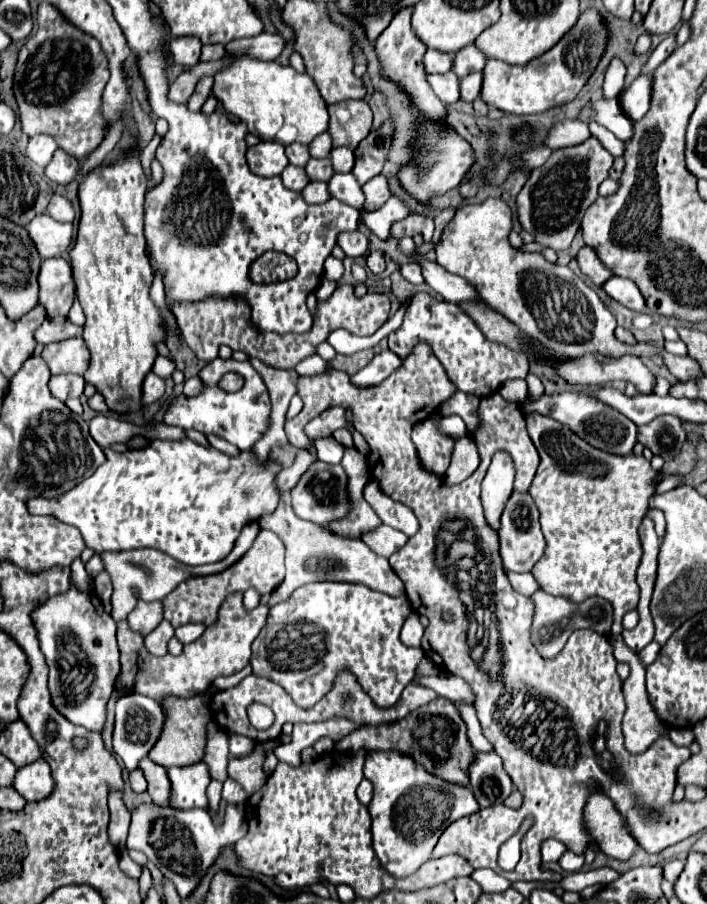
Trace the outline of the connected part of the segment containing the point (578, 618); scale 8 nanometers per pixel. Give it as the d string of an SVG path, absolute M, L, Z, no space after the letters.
M535 592L531 596L533 602L533 624L531 624L531 640L533 646L537 648L537 652L543 658L555 658L569 634L577 628L591 628L599 634L611 634L611 626L613 626L613 608L611 604L607 604L607 600L603 598L591 598L583 604L567 604L567 600L563 598L555 598L555 596L547 596L547 592Z

